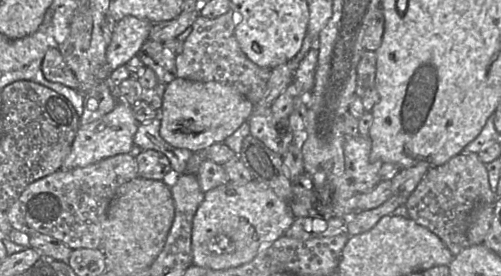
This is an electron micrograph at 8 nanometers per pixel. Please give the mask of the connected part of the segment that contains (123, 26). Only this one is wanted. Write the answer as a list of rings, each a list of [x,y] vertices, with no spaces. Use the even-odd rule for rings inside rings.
[[[126,16],[117,21],[106,51],[107,61],[112,70],[137,56],[142,45],[149,39],[152,26],[153,23],[149,20],[135,16]]]

